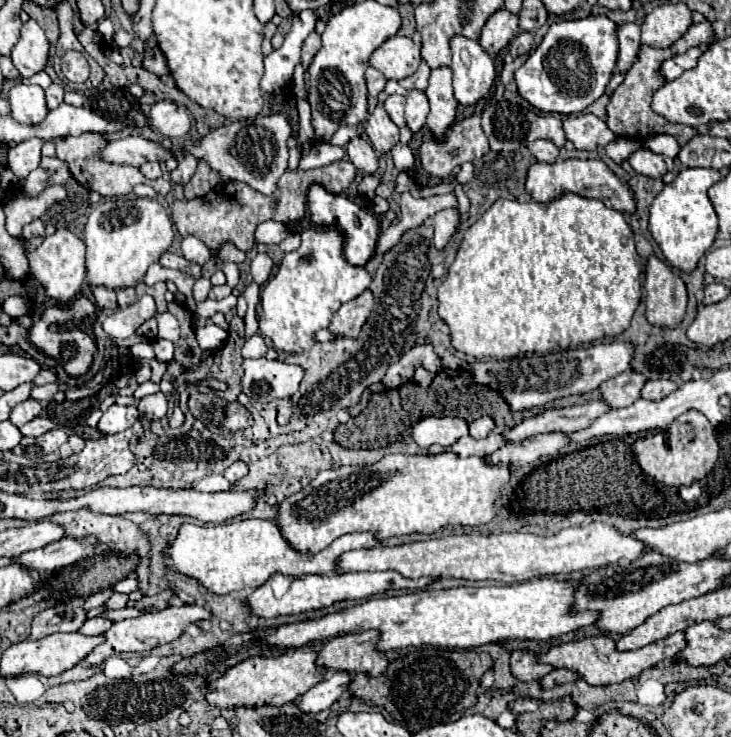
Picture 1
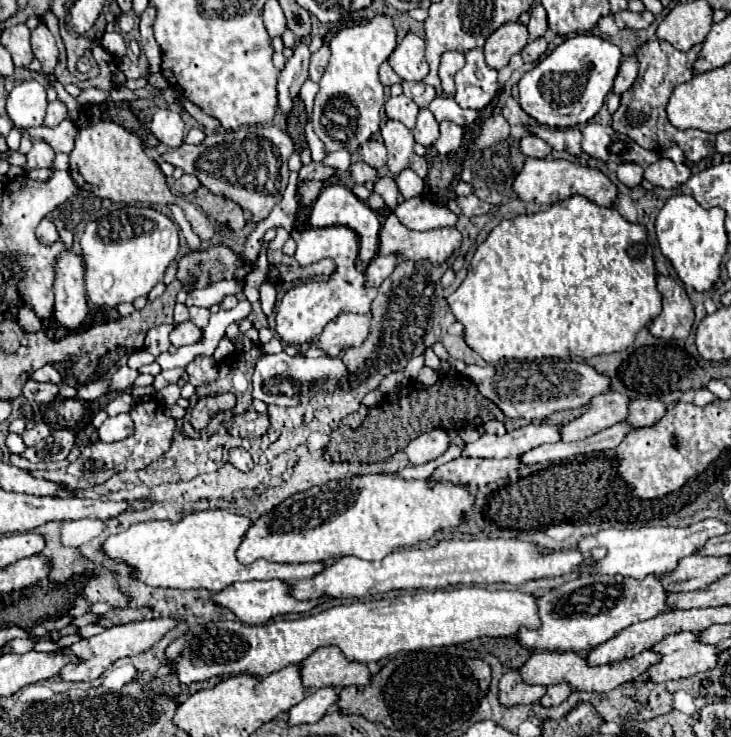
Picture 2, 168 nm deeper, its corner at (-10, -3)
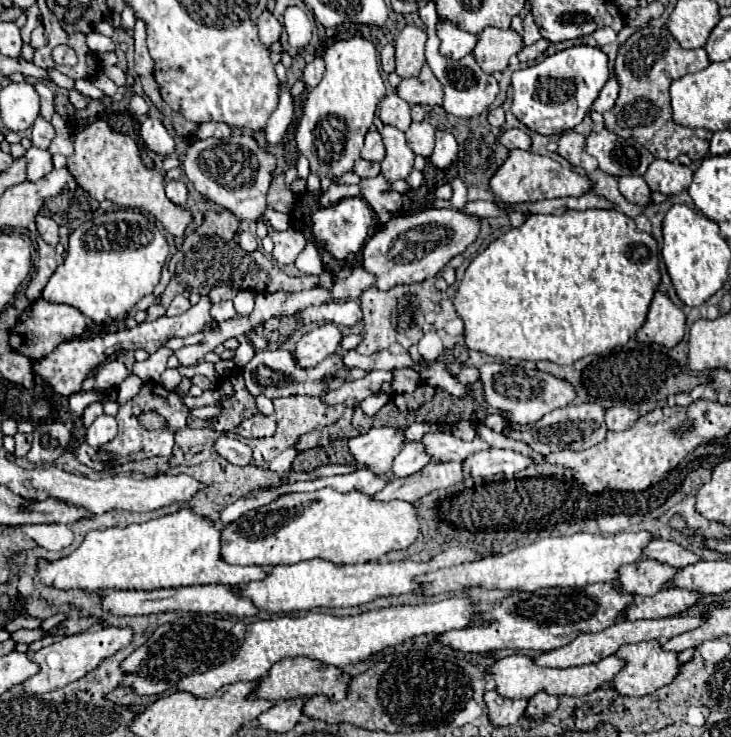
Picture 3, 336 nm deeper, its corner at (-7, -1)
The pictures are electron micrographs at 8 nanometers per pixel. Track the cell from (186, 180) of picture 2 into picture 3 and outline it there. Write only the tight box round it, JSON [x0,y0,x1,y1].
[165,180,187,206]

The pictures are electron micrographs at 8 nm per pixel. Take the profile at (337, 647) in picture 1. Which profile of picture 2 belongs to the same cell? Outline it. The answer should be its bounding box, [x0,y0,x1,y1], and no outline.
[300,646,372,688]

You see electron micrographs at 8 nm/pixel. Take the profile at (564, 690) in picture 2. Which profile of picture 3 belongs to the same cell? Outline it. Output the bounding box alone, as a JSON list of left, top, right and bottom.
[525,694,559,720]

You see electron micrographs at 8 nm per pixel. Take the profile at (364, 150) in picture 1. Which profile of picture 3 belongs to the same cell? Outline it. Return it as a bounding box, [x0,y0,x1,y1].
[361,130,385,162]

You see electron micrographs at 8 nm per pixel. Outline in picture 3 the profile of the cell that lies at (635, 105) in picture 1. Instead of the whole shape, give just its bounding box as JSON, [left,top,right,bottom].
[603,26,713,162]

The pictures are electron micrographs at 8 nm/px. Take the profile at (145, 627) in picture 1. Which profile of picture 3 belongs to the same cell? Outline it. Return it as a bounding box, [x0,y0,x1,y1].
[21,628,133,694]

